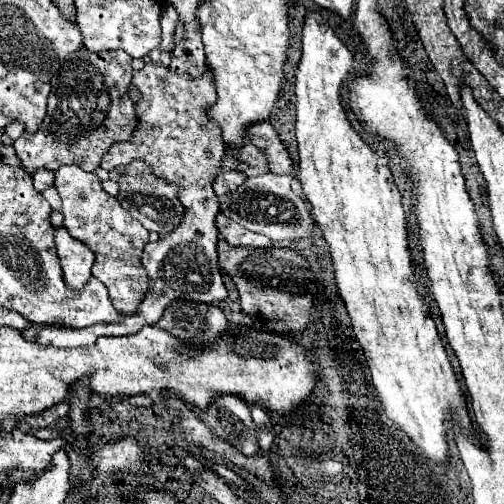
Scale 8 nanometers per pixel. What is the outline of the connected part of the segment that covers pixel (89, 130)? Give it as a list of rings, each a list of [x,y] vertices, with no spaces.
[[[80,49],[72,53],[62,73],[52,79],[48,111],[40,129],[32,135],[22,133],[14,141],[22,169],[30,175],[40,169],[58,171],[70,163],[86,171],[98,169],[106,149],[112,143],[130,139],[134,133],[136,109],[128,97],[132,73],[132,57],[126,51],[90,53],[88,49]]]

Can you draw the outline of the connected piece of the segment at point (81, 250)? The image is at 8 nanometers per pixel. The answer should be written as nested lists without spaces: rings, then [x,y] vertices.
[[[64,227],[56,229],[56,249],[64,273],[64,283],[74,291],[82,289],[88,277],[92,277],[94,253],[84,243],[72,239]]]

